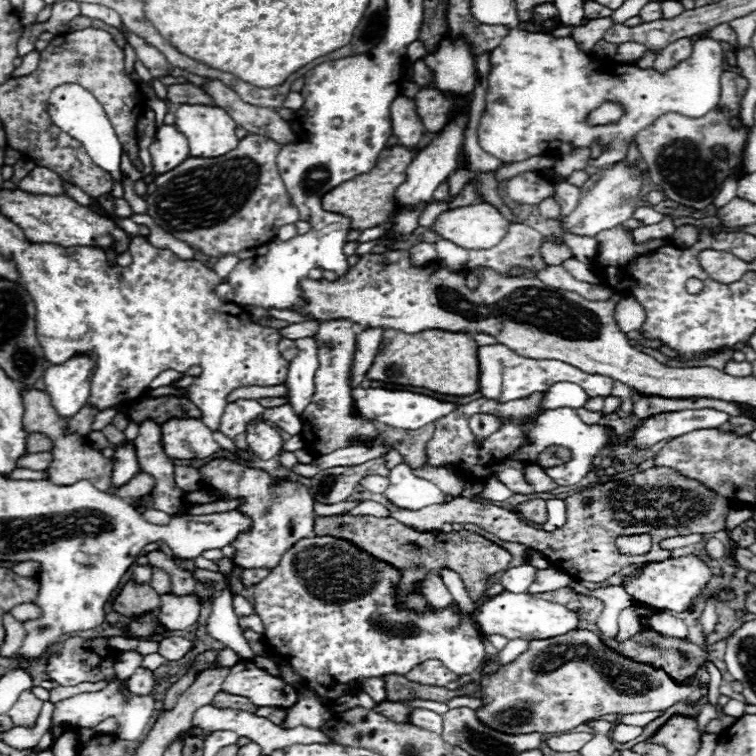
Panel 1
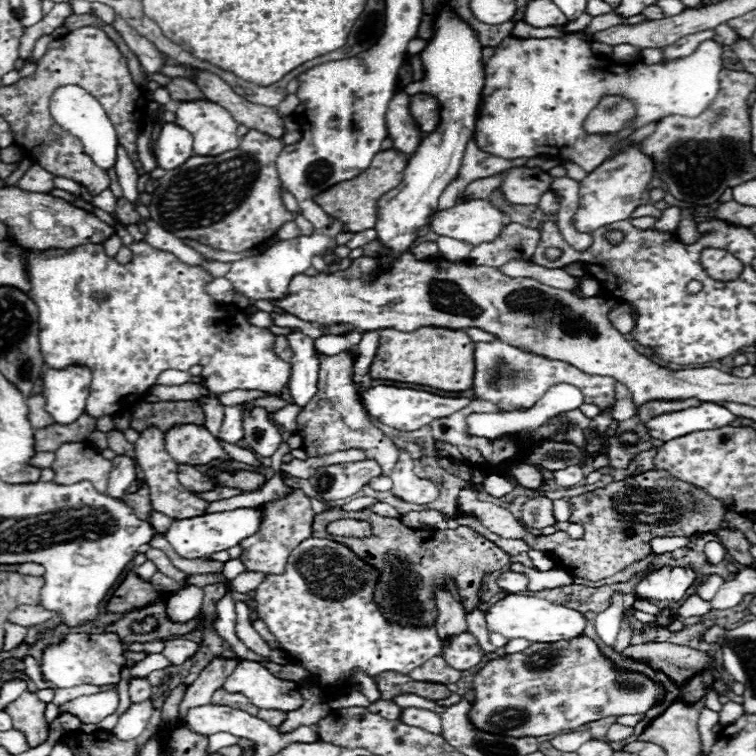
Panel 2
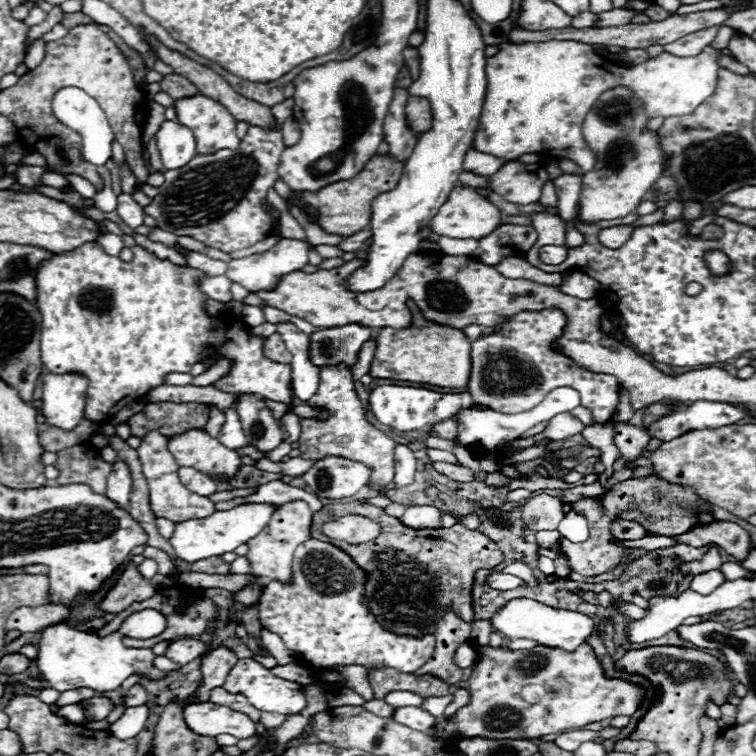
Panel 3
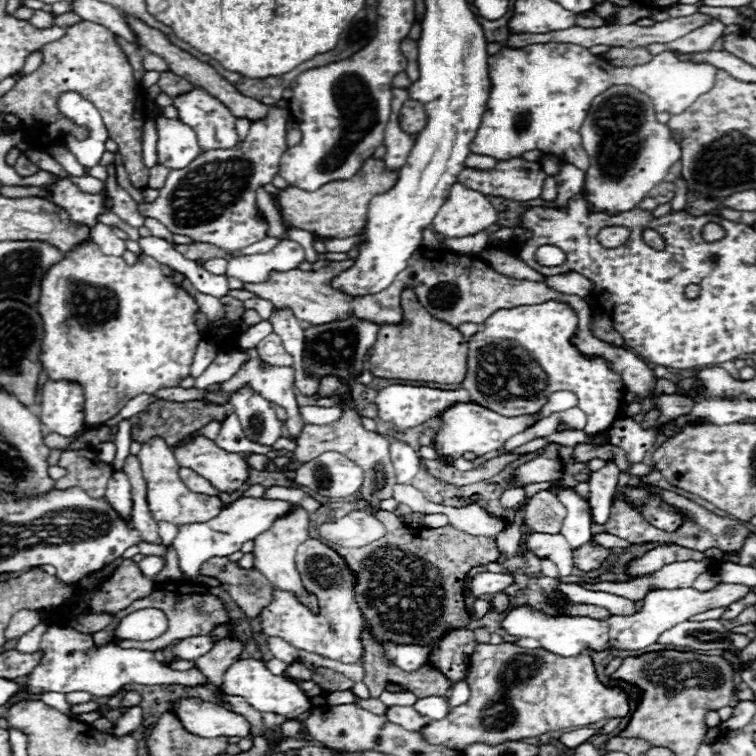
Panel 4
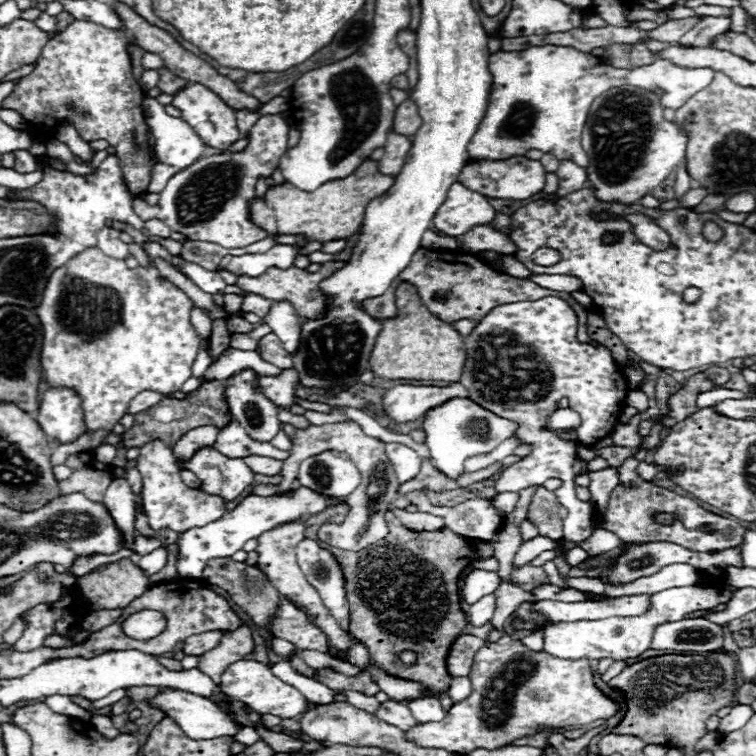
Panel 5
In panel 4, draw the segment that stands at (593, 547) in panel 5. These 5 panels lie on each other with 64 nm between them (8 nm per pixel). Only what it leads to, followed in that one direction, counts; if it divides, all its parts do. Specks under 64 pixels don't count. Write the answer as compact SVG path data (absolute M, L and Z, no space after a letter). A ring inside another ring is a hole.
M600 534L600 538L596 538L596 542L600 542L600 546L606 546L606 548L626 548L626 546L630 546L630 542L620 540L612 534Z

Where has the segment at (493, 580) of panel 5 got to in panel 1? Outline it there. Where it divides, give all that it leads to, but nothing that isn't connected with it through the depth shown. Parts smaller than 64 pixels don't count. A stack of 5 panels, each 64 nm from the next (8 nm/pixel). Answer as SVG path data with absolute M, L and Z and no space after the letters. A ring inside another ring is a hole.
M532 564L508 568L502 576L502 586L512 592L526 592L528 586L536 580L536 572L538 572L538 568L534 568Z

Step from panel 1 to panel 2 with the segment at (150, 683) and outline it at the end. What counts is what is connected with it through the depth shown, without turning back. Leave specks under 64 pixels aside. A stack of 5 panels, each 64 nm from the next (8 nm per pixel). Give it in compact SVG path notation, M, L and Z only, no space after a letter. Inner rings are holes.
M132 678L130 680L130 700L132 702L142 702L150 696L152 696L152 688L146 678Z

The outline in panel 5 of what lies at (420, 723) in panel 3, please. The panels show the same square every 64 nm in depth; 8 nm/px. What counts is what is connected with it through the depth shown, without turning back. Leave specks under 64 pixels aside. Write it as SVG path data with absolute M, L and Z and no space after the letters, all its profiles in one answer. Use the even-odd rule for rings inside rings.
M384 702L376 712L376 716L384 718L384 722L392 722L392 726L400 726L400 730L410 730L418 726L410 708L400 702Z

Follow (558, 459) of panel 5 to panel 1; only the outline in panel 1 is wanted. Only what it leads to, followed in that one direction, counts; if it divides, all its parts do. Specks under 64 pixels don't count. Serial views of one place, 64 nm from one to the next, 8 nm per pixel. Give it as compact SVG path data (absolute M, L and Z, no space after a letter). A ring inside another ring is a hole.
M494 344L494 346L480 346L478 348L478 362L480 362L480 394L484 398L496 400L496 402L508 402L508 400L518 400L526 398L532 392L546 392L552 384L556 382L576 382L584 386L586 394L590 398L594 396L610 396L612 392L612 378L600 376L600 374L586 374L580 368L574 368L566 362L558 360L532 360L518 356L504 344Z

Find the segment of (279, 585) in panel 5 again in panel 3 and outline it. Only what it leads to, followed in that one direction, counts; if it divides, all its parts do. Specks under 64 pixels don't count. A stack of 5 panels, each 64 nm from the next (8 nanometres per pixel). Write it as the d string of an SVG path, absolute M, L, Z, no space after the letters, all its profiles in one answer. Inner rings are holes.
M292 500L288 504L278 506L274 510L268 526L252 540L248 540L248 562L250 562L250 572L264 576L264 578L276 578L280 582L288 582L290 578L290 562L296 546L306 542L310 538L310 524L312 524L312 510L304 500Z

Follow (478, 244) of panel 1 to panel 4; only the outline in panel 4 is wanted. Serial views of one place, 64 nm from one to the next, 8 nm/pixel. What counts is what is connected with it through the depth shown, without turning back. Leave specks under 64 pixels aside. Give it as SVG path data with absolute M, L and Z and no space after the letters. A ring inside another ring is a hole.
M456 182L448 202L440 206L436 218L432 220L432 228L446 238L462 238L488 230L496 222L498 210L490 204L490 200L484 194L468 190Z

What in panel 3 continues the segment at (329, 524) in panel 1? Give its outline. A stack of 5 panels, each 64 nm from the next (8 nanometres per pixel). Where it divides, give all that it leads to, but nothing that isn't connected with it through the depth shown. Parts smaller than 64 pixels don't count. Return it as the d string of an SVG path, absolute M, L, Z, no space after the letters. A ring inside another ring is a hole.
M360 502L324 506L320 512L314 514L312 536L324 540L322 524L346 514L360 514L372 518L382 528L380 538L372 542L364 542L358 546L338 542L336 546L344 548L344 552L348 552L352 560L368 572L366 598L370 610L374 610L376 620L380 620L380 624L386 630L392 630L396 634L424 636L434 632L448 604L454 606L456 614L464 622L470 622L474 618L472 586L474 586L476 570L480 568L490 570L504 562L504 554L500 552L498 544L478 530L470 530L462 524L456 524L452 528L436 528L436 530L414 530L404 526L398 518L386 516L382 508L376 508L372 504L360 504Z

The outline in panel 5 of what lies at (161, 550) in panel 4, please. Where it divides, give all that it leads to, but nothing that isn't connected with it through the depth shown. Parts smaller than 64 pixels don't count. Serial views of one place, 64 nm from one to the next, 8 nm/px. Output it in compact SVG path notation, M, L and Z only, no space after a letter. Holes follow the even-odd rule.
M136 536L136 540L134 540L134 550L136 550L140 556L150 554L150 552L156 550L156 548L160 548L160 540L158 540L158 538L140 538L140 536Z

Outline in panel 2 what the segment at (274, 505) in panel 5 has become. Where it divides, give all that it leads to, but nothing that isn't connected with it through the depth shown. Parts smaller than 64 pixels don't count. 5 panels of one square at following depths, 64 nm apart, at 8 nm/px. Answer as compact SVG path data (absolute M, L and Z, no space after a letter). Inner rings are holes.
M236 508L230 512L214 512L204 516L192 516L184 520L174 520L162 536L172 544L172 548L182 558L204 558L214 552L228 550L232 546L238 546L244 538L252 536L260 526L260 510L258 508Z

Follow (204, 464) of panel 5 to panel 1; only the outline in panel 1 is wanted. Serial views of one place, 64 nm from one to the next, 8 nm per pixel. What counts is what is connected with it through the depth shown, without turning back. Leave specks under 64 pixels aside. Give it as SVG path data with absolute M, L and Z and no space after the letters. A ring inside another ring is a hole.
M170 418L160 428L162 448L170 458L206 458L220 450L200 418Z

